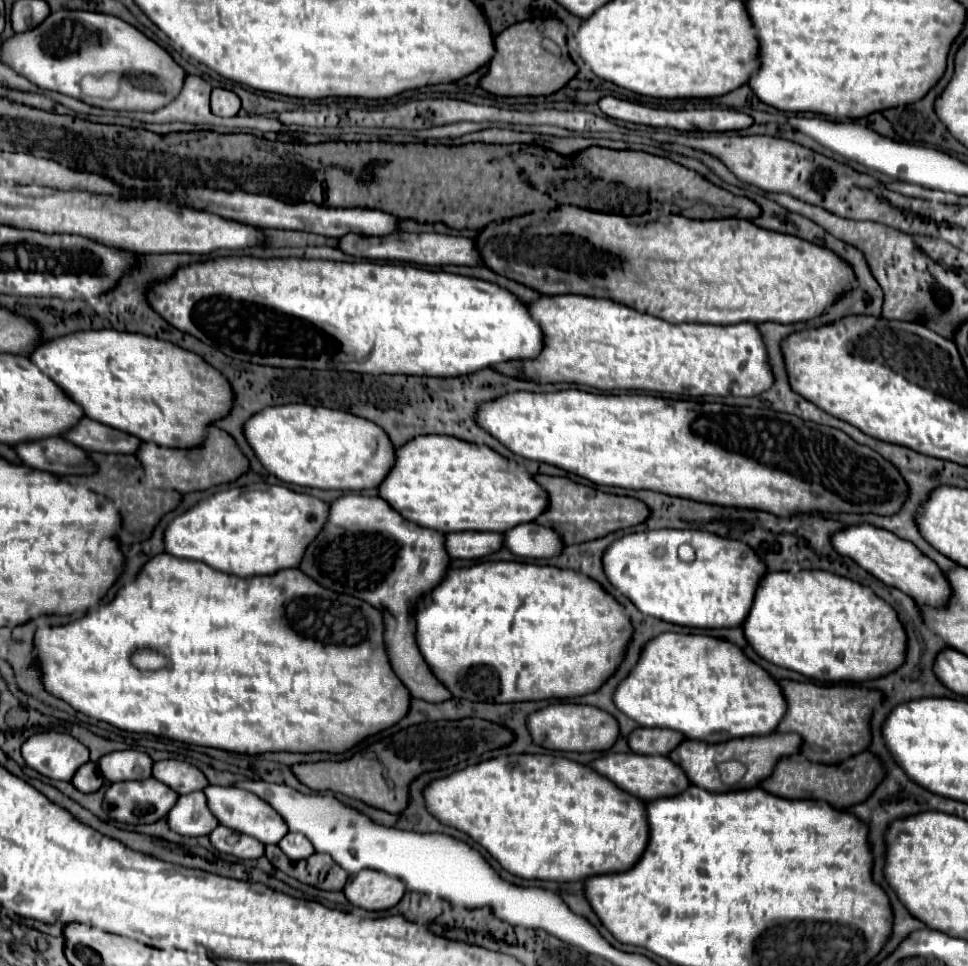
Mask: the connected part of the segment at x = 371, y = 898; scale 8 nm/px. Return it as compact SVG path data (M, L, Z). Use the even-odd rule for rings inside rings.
M361 870L349 876L343 894L345 898L363 910L389 910L393 908L405 892L405 884L375 870Z

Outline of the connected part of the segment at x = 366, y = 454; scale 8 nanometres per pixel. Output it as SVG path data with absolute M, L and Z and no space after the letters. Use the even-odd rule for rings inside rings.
M283 404L283 406L263 408L243 424L243 436L267 472L271 472L283 482L297 486L309 486L321 490L377 488L395 462L393 446L387 434L377 424L343 410L317 408L311 404Z

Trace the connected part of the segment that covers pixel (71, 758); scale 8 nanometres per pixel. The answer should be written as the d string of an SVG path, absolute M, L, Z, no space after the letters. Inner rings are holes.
M57 732L31 736L21 754L29 768L53 780L71 780L79 766L89 762L89 750L79 740Z

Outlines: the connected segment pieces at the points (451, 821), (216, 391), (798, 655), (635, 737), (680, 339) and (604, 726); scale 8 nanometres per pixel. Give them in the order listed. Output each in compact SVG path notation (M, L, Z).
M511 754L511 756L499 756L499 758L491 758L473 766L467 766L463 770L453 772L451 776L445 778L437 778L431 780L429 786L423 790L423 800L425 800L425 808L431 816L435 816L441 824L457 828L465 834L469 834L477 844L481 844L499 864L503 870L519 876L519 878L527 878L527 880L553 880L553 882L577 882L581 878L587 876L595 876L595 874L607 874L607 872L623 872L627 868L631 868L641 852L645 850L649 832L647 832L647 820L645 820L645 808L643 802L631 794L625 794L623 790L619 790L611 780L599 776L595 770L591 770L585 764L577 764L573 760L561 758L561 756L541 756L541 754Z
M79 330L45 340L29 360L81 406L91 420L165 448L201 444L205 426L225 416L233 392L223 374L171 342L119 330Z
M823 570L765 574L741 630L763 660L823 682L879 678L905 658L905 632L895 610L867 586Z
M635 728L629 734L627 744L635 754L667 754L681 738L679 732L665 728Z
M581 294L543 296L537 302L529 302L529 312L545 332L545 348L537 360L497 364L495 370L501 374L541 384L575 382L599 390L645 390L679 396L759 396L775 382L769 356L765 352L765 340L761 340L761 332L757 332L757 326L751 322L731 326L671 324L657 316L637 312L635 308L619 304L611 298Z
M569 702L549 704L541 710L531 712L525 720L525 726L537 746L549 750L565 750L565 752L603 752L613 746L619 734L617 720L607 712L595 706L569 704Z

